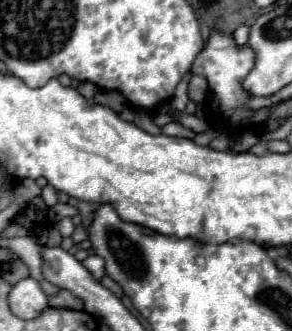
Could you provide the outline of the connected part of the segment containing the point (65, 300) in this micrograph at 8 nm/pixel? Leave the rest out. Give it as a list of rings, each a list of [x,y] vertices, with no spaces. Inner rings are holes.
[[[61,290],[59,294],[55,294],[53,298],[49,298],[49,304],[55,308],[73,308],[73,310],[81,310],[83,302],[79,298],[75,298],[71,292]]]

